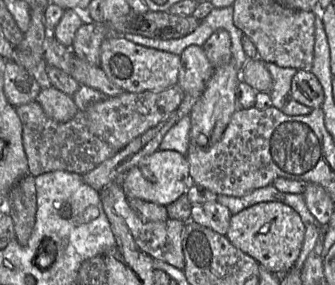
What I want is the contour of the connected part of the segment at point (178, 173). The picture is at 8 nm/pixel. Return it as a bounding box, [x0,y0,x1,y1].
[122,150,191,206]

